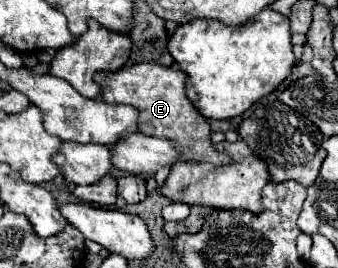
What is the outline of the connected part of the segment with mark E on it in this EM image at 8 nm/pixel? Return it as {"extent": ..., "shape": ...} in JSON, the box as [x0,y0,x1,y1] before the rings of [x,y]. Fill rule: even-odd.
{"extent":[97,62,233,166],"shape":[[[155,62],[133,64],[131,68],[121,68],[115,74],[97,74],[97,82],[103,86],[103,100],[111,104],[131,104],[139,110],[139,128],[147,136],[167,138],[177,144],[181,158],[193,162],[211,162],[215,166],[233,162],[227,154],[219,152],[211,142],[211,126],[203,114],[189,104],[187,98],[187,76],[177,66],[165,68]]]}

